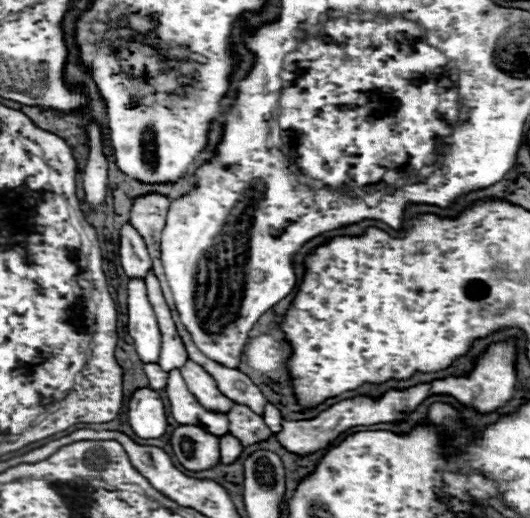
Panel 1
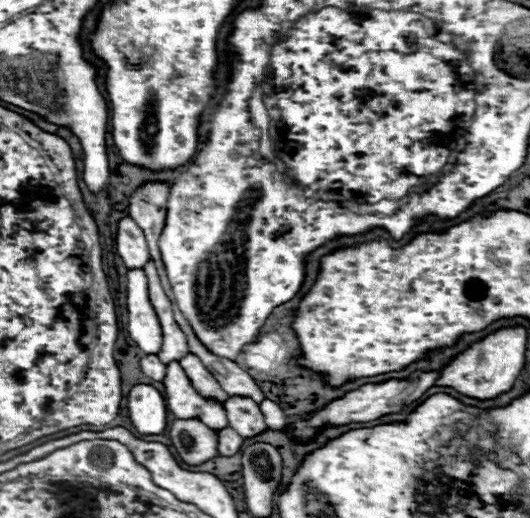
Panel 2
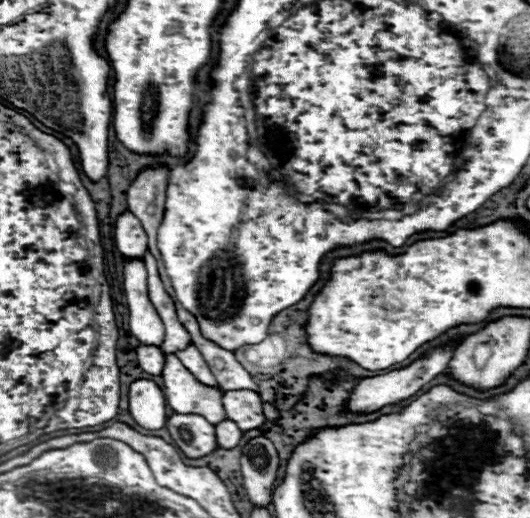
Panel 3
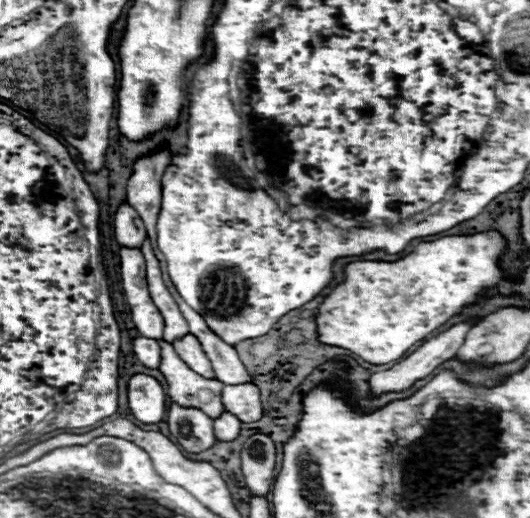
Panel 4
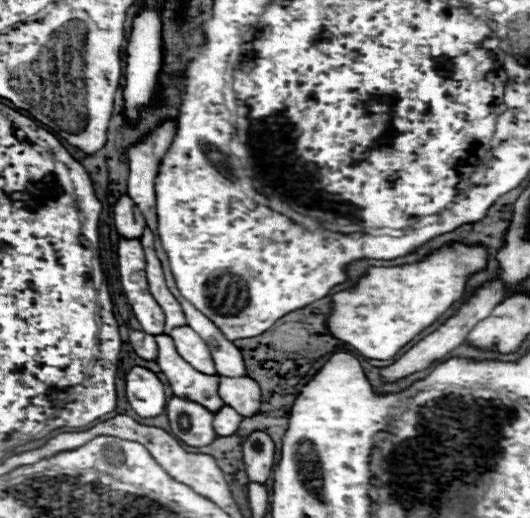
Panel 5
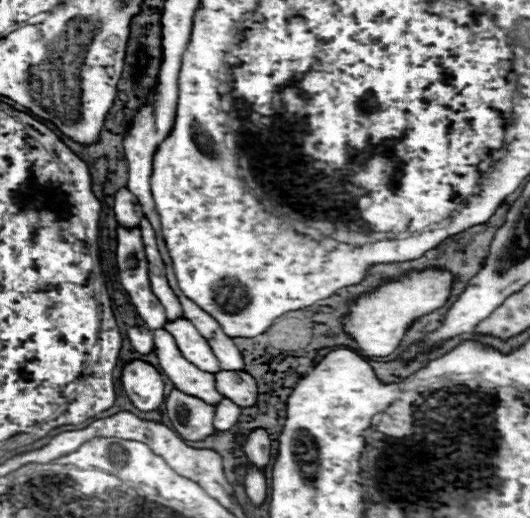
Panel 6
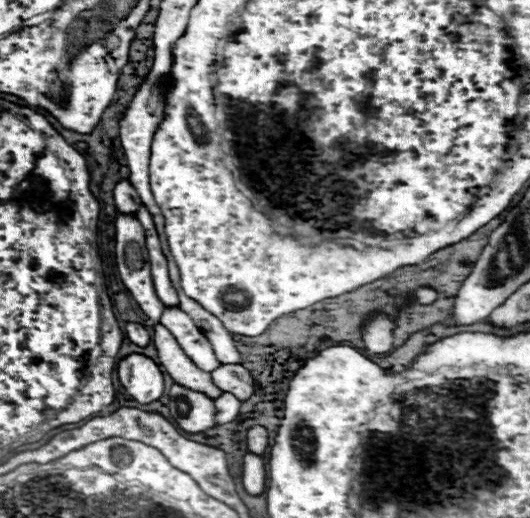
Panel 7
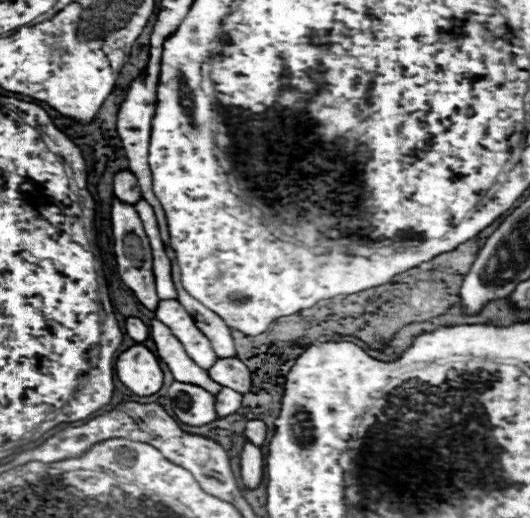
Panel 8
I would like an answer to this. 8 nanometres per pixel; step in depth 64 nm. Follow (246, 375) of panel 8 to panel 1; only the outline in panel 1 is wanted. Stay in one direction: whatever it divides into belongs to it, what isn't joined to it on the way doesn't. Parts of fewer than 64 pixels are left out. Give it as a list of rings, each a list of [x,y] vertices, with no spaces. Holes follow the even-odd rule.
[[[234,404],[232,412],[228,414],[228,420],[230,420],[230,434],[236,436],[244,448],[268,440],[272,436],[270,428],[264,424],[264,418],[256,416],[250,408]]]

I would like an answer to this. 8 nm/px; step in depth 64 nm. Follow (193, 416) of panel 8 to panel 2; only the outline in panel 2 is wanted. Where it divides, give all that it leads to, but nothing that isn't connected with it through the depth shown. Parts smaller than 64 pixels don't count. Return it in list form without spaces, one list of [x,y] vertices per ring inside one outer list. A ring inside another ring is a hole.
[[[174,420],[170,440],[182,462],[198,466],[218,454],[218,436],[200,420]]]

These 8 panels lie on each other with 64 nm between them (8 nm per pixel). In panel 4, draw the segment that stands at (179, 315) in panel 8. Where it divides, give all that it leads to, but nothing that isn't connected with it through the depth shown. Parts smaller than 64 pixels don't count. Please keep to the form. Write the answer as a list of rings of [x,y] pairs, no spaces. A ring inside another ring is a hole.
[[[188,334],[184,340],[180,340],[174,346],[174,350],[188,364],[188,368],[192,368],[196,374],[200,374],[202,378],[214,378],[212,364],[206,360],[204,350],[200,350],[200,342],[192,334]]]

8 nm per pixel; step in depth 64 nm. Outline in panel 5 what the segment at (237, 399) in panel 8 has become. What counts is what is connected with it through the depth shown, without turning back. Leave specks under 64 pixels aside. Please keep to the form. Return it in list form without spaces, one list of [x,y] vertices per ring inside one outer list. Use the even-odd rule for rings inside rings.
[[[228,406],[220,408],[220,412],[214,414],[214,432],[216,432],[216,436],[232,436],[232,434],[236,434],[240,420],[242,420],[240,414],[234,412],[232,408],[228,408]]]

